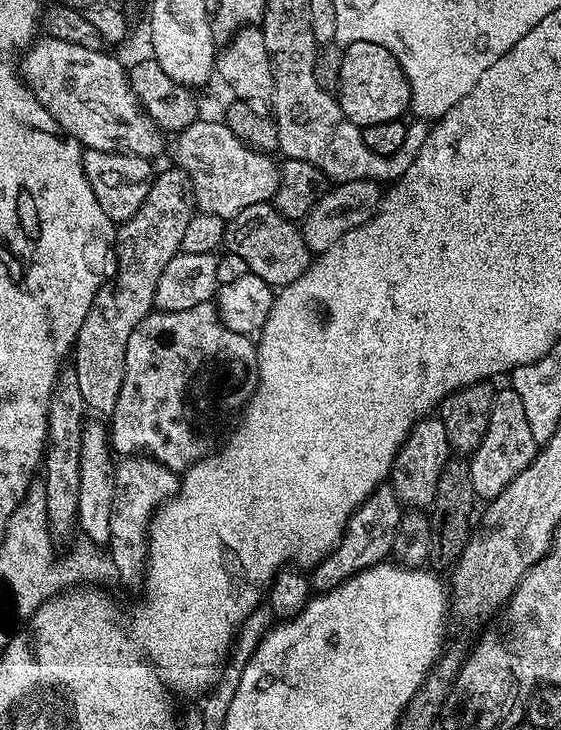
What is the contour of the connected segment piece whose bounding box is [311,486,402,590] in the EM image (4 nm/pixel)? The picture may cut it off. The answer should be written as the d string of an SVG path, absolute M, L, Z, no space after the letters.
M381 486L366 497L354 510L354 514L344 527L342 538L336 543L335 548L311 569L312 576L316 579L317 589L327 590L368 568L371 564L383 561L394 546L394 534L400 521L402 505L391 487Z

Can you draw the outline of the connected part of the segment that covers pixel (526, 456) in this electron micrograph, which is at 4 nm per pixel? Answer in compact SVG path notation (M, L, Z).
M504 386L504 389L501 387L492 403L486 432L482 434L482 440L470 456L470 481L473 483L475 495L484 502L492 500L517 474L526 470L537 451L536 439L534 434L530 434L530 426L526 422L522 398L518 398L511 386Z

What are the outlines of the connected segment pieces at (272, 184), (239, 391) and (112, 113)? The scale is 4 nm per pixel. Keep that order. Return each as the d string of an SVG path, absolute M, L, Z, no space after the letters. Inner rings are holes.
M197 118L175 137L175 167L188 173L190 195L201 212L225 218L237 216L246 206L267 204L280 188L280 168L267 152L258 152L237 138L227 124Z
M215 303L190 306L188 310L153 310L134 326L134 334L130 334L130 342L126 342L122 390L110 417L113 453L120 458L137 454L151 456L173 472L183 473L217 447L225 431L224 423L248 403L256 392L257 382L258 358L253 337L226 330Z
M40 38L19 57L18 71L38 102L46 106L61 133L72 136L85 149L131 152L133 156L153 158L164 148L165 133L136 101L136 95L128 81L128 68L120 65L108 52L111 51L86 50L86 46L74 46L74 42Z

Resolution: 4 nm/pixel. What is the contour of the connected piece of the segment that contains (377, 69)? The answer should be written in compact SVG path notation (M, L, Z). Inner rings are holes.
M354 42L343 49L341 78L338 89L338 99L342 114L350 118L359 129L366 126L375 126L378 122L401 119L406 112L406 106L411 105L412 91L406 87L408 79L402 70L400 60L389 48L379 48L374 42Z

